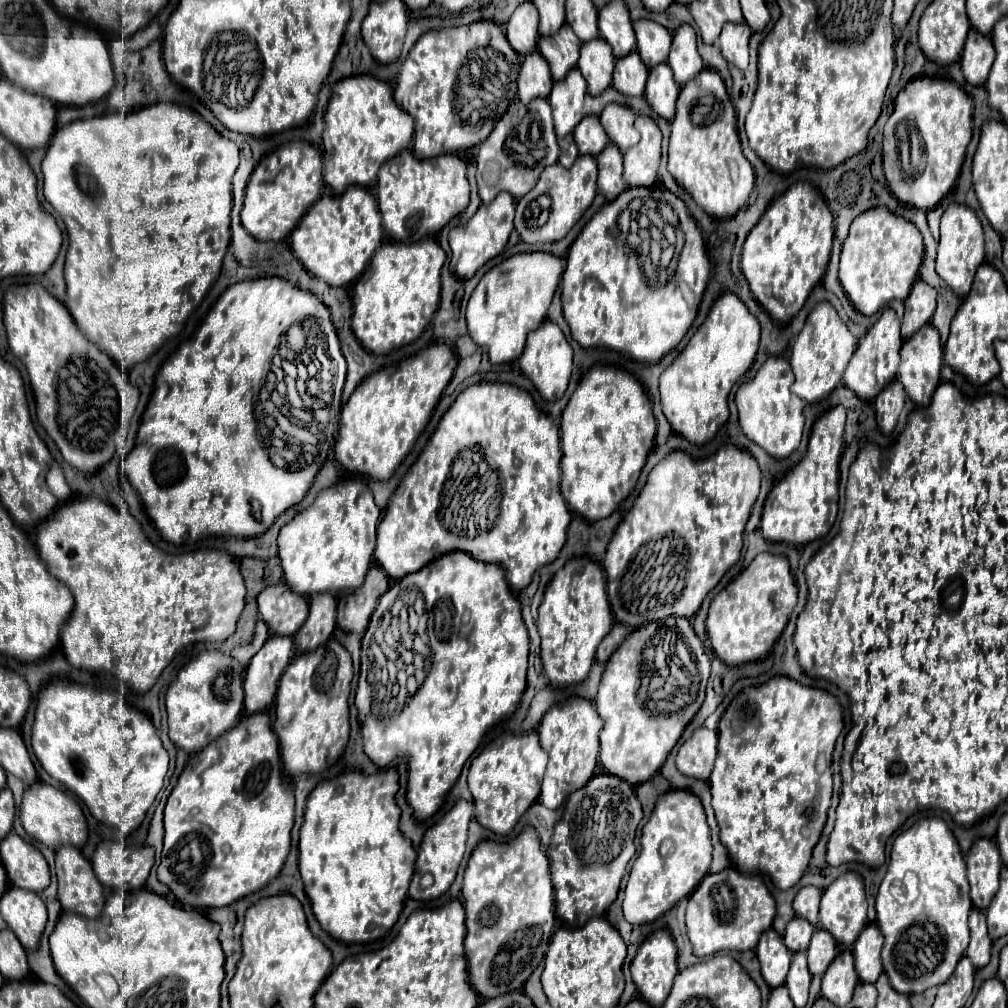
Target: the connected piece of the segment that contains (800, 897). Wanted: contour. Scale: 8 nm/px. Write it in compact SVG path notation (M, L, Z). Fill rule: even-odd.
M804 886L798 890L796 898L794 898L794 910L796 916L808 920L810 924L818 922L818 904L820 904L822 892L814 886Z

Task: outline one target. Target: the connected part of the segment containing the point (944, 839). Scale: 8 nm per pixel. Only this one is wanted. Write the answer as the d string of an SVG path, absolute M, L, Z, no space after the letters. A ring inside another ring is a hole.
M928 818L898 834L890 852L888 872L876 896L876 922L884 936L882 962L894 990L916 994L940 986L952 976L968 948L970 910L966 860L946 822ZM906 872L918 876L918 898L910 904L900 904L892 894L892 884L902 880Z

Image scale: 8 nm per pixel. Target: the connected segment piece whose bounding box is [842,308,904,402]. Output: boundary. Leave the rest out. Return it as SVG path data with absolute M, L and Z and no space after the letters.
M884 310L880 320L866 332L866 336L858 342L858 348L844 372L842 384L846 388L852 388L852 392L862 398L862 400L874 400L878 396L878 392L882 392L882 388L886 388L886 384L890 384L896 378L896 370L898 370L898 362L900 362L900 348L902 348L904 340L900 336L900 322L896 318L894 310Z

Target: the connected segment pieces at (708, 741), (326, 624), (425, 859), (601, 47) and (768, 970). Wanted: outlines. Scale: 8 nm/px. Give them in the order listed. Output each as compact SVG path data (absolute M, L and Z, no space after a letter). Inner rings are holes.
M704 726L698 728L698 732L694 732L692 738L688 738L680 746L678 756L676 756L676 768L684 776L708 780L714 768L714 760L716 760L716 744L718 744L716 732Z
M332 594L312 596L310 614L306 624L296 632L294 644L302 652L314 652L318 646L326 644L336 628L336 598Z
M458 800L452 806L452 810L446 812L446 816L438 824L434 824L432 828L426 830L424 840L420 844L420 850L418 850L416 870L414 870L414 876L412 876L412 882L410 882L410 898L414 898L414 900L430 900L430 898L442 896L450 888L450 884L456 878L462 856L464 856L464 846L466 846L466 836L468 836L468 822L472 820L472 816L474 816L474 806L470 802L466 802L466 800ZM426 874L430 874L434 878L434 882L432 882L432 886L422 888L420 880Z
M596 38L590 40L590 44L582 44L578 70L586 80L586 90L590 96L600 96L612 84L614 62L614 52L606 40Z
M768 930L760 936L760 942L756 946L756 956L762 966L762 978L770 988L778 988L786 982L786 974L790 968L790 958L792 954L788 948L782 944L782 938L774 932Z

